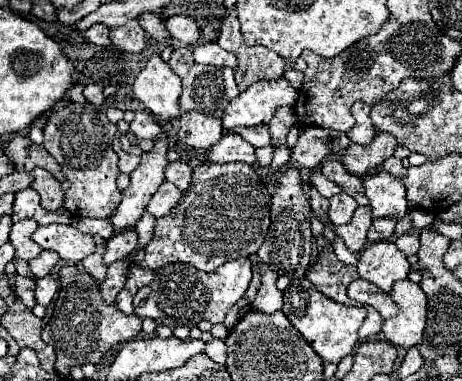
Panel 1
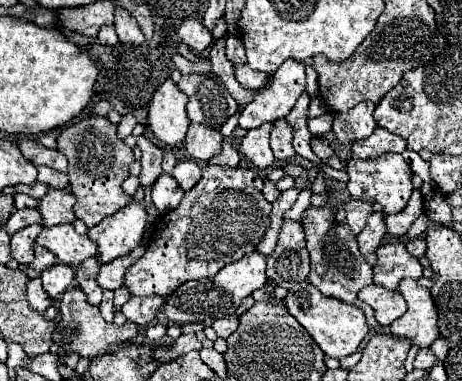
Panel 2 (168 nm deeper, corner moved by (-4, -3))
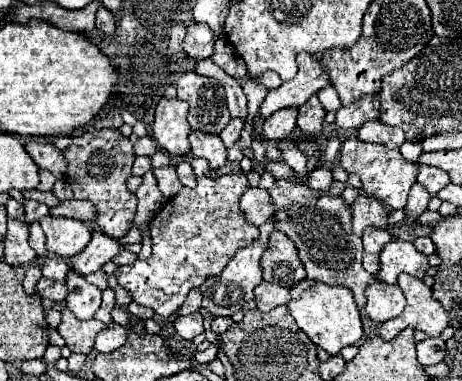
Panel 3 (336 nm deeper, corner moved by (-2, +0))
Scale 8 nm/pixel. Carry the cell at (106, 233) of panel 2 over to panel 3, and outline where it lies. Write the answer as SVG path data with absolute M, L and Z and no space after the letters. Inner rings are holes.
M94 232L92 234L92 240L88 242L88 246L72 256L68 262L72 264L72 270L80 276L86 276L86 274L92 274L96 270L100 270L106 262L110 262L120 250L124 250L122 244L118 244L114 238L110 236L104 236L102 232Z

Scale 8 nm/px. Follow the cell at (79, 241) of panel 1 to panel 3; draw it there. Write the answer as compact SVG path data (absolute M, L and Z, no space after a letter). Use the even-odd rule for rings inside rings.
M46 216L40 220L40 224L46 234L46 250L62 258L72 258L74 254L82 252L92 236L84 222L72 218Z

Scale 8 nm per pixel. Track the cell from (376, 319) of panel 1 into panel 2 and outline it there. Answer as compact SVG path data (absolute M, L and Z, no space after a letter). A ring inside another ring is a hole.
M328 205L324 209L308 207L302 215L302 225L304 225L304 231L306 231L306 247L310 251L310 261L312 261L308 281L314 287L318 287L318 291L322 291L326 297L334 297L334 299L340 299L344 303L352 303L356 307L362 307L362 311L366 313L368 327L372 331L376 331L380 325L374 317L374 309L356 299L356 293L362 287L372 283L372 267L360 255L356 235L350 231L348 225L338 225L334 221L334 215L332 215Z

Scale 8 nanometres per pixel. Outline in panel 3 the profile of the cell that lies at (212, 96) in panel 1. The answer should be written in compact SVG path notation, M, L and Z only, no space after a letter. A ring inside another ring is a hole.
M186 72L178 82L178 98L190 104L188 122L192 130L206 134L220 134L230 122L230 112L226 108L224 86L216 78L200 76L196 72Z

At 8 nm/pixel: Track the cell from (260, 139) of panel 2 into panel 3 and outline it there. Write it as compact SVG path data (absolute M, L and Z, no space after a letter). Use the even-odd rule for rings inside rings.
M284 108L278 110L276 114L272 114L264 126L262 126L262 136L266 140L284 140L292 134L292 130L296 128L296 116L298 116L298 108Z

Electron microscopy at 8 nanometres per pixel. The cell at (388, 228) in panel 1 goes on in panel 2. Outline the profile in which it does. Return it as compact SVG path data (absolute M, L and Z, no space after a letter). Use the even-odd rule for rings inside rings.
M414 189L408 205L396 213L396 215L386 215L386 229L390 237L402 237L410 229L412 221L422 215L422 193L420 189Z

